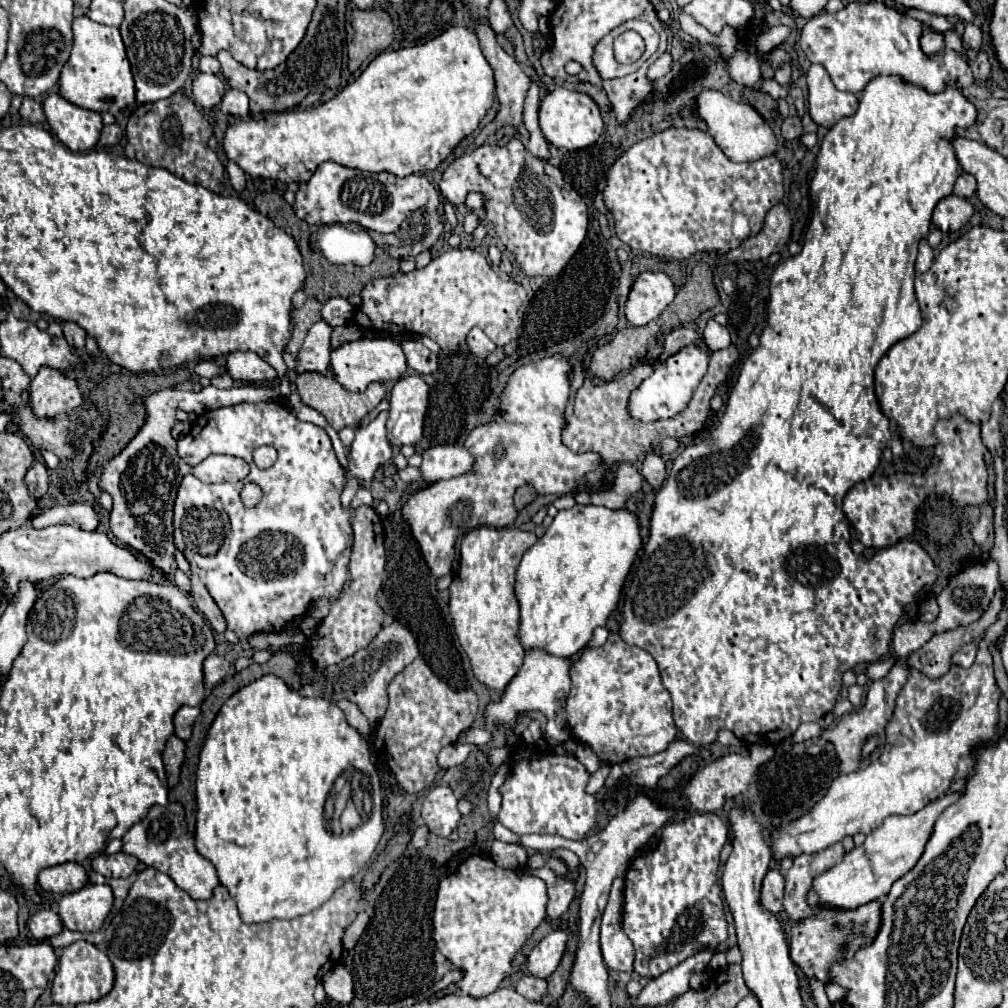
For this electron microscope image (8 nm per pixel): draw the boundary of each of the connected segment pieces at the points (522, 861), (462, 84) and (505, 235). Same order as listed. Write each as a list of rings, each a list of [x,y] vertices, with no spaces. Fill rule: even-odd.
[[[494,841],[492,843],[492,859],[496,861],[496,865],[500,865],[502,869],[520,869],[526,865],[526,851],[522,845],[516,843],[500,843]]]
[[[450,27],[440,37],[424,45],[380,53],[354,83],[322,105],[312,109],[270,113],[264,119],[240,119],[228,125],[224,129],[222,149],[226,159],[238,163],[250,177],[280,179],[284,183],[308,181],[316,167],[324,161],[334,161],[350,169],[370,173],[388,171],[392,175],[406,177],[436,169],[464,137],[474,133],[492,103],[494,75],[480,51],[476,33],[466,27]]]
[[[510,139],[504,147],[486,143],[470,155],[454,159],[438,187],[452,205],[462,205],[472,191],[486,193],[486,213],[494,223],[496,237],[514,253],[516,265],[530,277],[560,273],[588,231],[584,199],[564,181],[558,167],[534,159],[518,139]]]

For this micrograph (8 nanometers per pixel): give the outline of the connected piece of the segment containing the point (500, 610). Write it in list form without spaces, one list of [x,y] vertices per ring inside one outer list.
[[[478,527],[460,543],[460,571],[450,585],[448,609],[460,647],[470,659],[474,677],[496,691],[502,691],[508,685],[526,655],[518,641],[520,615],[514,595],[514,575],[522,555],[536,541],[534,533],[524,533],[516,527]]]

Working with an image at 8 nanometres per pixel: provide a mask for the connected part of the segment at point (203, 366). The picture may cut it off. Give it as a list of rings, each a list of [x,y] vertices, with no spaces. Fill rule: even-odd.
[[[200,361],[194,368],[194,372],[200,377],[206,377],[212,379],[215,375],[222,374],[223,372],[228,374],[227,369],[218,365],[215,361]]]

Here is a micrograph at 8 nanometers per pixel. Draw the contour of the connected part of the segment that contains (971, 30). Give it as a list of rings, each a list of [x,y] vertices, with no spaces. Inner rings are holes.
[[[967,23],[962,35],[962,41],[968,44],[976,52],[979,52],[982,45],[981,29],[973,23]]]

